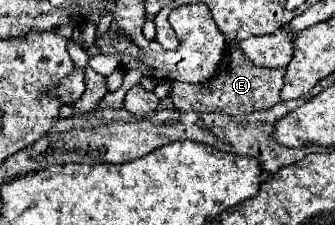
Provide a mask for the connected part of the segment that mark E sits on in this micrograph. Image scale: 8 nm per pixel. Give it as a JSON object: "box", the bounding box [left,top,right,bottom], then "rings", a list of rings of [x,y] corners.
{"box":[169,40,285,116],"rings":[[[233,40],[227,44],[225,56],[217,66],[217,72],[207,80],[207,84],[185,84],[185,82],[171,82],[169,98],[179,112],[221,112],[227,116],[251,114],[257,110],[269,110],[271,106],[281,102],[281,88],[283,88],[285,68],[261,68],[255,66],[239,48],[239,42]]]}

